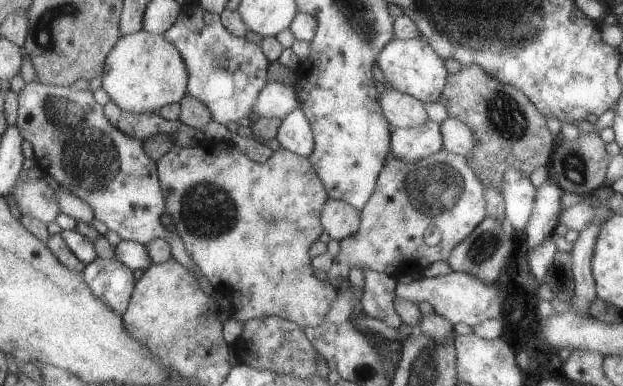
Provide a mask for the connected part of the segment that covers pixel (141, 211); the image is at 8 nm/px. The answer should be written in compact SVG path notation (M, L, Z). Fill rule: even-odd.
M33 80L25 85L18 96L18 118L16 127L21 136L33 144L35 162L55 180L57 186L71 192L91 206L94 218L101 220L122 240L149 244L153 239L165 239L167 230L161 225L161 216L166 211L165 196L158 176L156 162L145 150L143 141L117 130L104 113L104 106L97 103L93 91L80 91L73 86L53 86Z

